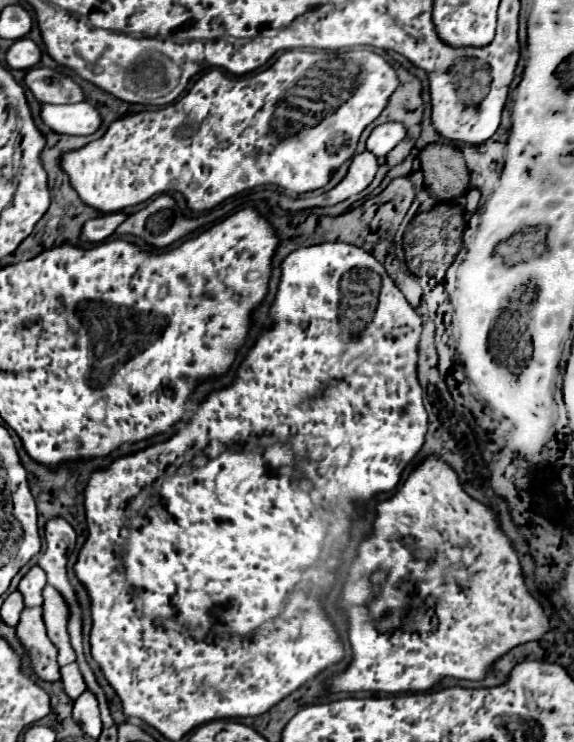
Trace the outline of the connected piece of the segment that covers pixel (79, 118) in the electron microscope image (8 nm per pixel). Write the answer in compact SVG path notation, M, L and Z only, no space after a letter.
M40 104L40 118L42 122L58 134L82 134L88 136L98 130L100 114L98 110L88 104Z

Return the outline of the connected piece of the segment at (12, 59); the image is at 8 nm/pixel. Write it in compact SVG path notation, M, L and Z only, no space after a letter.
M20 38L6 50L6 62L10 68L16 70L28 70L36 66L38 60L40 60L40 48L30 38Z

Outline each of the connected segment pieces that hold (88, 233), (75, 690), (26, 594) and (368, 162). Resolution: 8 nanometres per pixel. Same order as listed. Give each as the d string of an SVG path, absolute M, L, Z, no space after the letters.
M116 212L116 214L110 214L110 216L98 216L90 222L84 224L82 228L82 240L84 242L90 242L90 244L100 244L104 242L108 236L114 234L114 230L126 220L126 214L122 212Z
M68 664L66 668L60 668L60 682L64 686L64 692L76 700L84 690L86 690L86 684L82 680L82 674L78 672L78 666L76 664Z
M32 566L18 584L18 592L24 598L24 606L42 604L42 588L46 586L46 574L40 566Z
M362 152L356 154L354 160L350 162L350 170L346 178L332 190L310 196L310 198L300 198L294 204L288 204L288 210L306 210L306 208L318 208L318 206L334 206L344 202L350 196L360 194L364 188L370 186L378 172L378 158L372 152Z

